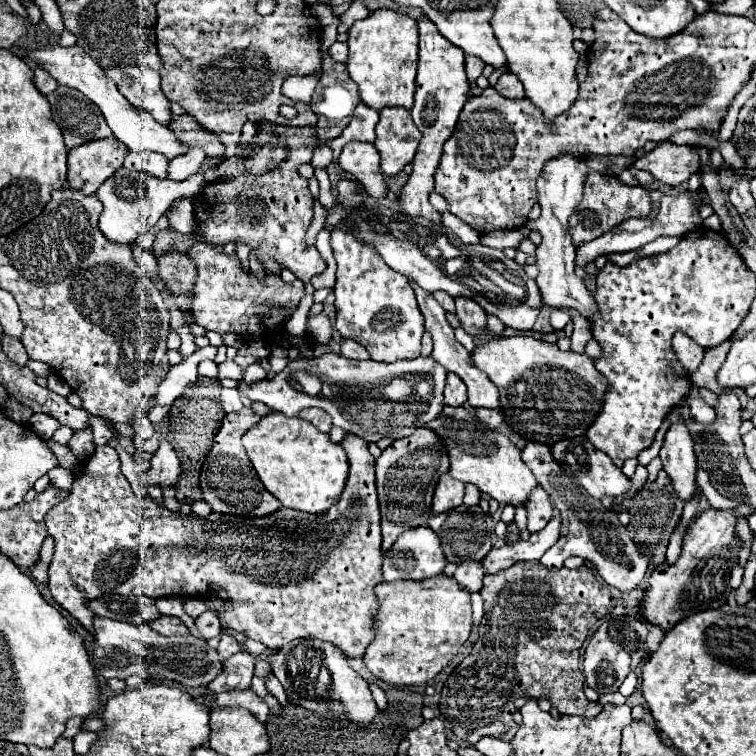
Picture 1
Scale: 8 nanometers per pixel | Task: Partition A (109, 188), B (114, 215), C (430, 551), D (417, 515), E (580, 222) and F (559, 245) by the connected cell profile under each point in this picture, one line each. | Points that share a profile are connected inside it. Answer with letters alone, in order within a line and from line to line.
A B
C
D
E
F

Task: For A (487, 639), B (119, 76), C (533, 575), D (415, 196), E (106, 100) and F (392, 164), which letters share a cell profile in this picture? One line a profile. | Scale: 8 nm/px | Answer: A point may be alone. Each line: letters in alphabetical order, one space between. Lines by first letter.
A C
B
D
E
F

